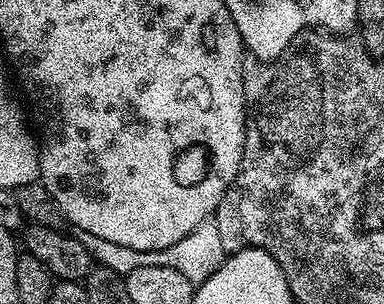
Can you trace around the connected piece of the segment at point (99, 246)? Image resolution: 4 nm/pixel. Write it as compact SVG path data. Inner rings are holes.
M212 218L202 219L201 224L183 241L175 241L167 249L158 251L140 251L139 249L127 249L127 245L115 245L115 241L107 241L104 237L95 237L95 233L77 231L76 239L87 248L89 254L100 266L110 267L118 273L128 273L143 265L167 265L171 269L179 269L183 277L187 277L194 285L202 283L215 269L219 269L227 258L227 252L223 249L223 241L219 241L219 229Z

